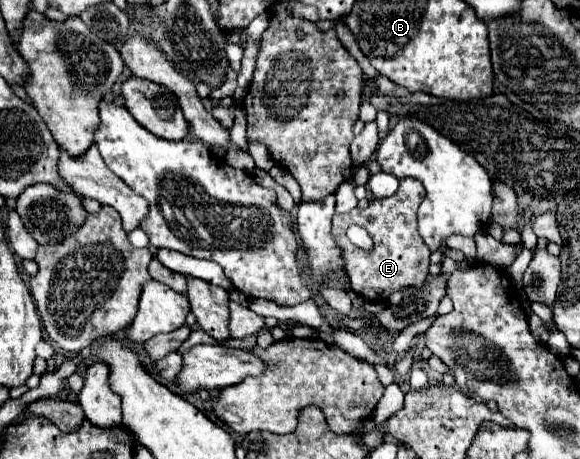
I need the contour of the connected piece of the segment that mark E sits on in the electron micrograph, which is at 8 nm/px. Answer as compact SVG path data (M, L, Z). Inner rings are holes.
M405 177L395 195L373 199L365 209L355 207L349 213L335 213L333 217L333 239L341 247L345 259L345 271L351 281L351 289L357 295L363 295L367 301L387 301L391 293L399 291L401 287L421 287L429 277L429 255L425 241L421 241L418 232L417 212L421 201L425 197L425 189L421 181ZM351 225L361 225L367 229L369 237L373 239L373 249L365 251L355 247L345 231Z

